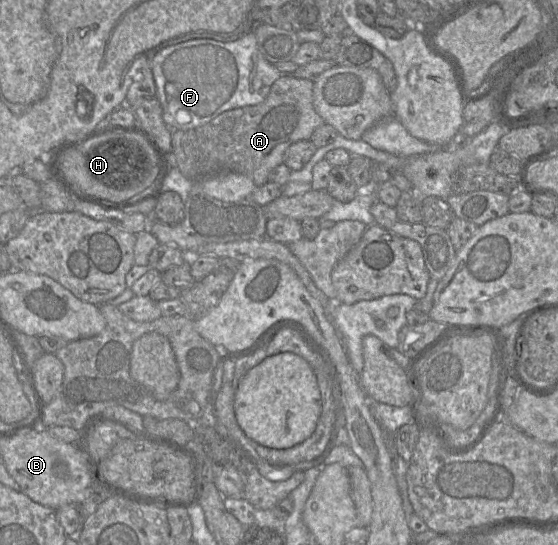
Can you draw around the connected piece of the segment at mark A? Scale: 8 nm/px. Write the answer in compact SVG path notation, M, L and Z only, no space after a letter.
M282 74L271 86L266 99L258 104L232 109L221 113L207 124L188 130L172 130L170 161L190 180L198 180L219 172L235 172L248 176L256 187L269 182L274 168L283 163L287 149L298 141L310 140L313 132L324 121L313 105L313 84L309 79L292 74Z

